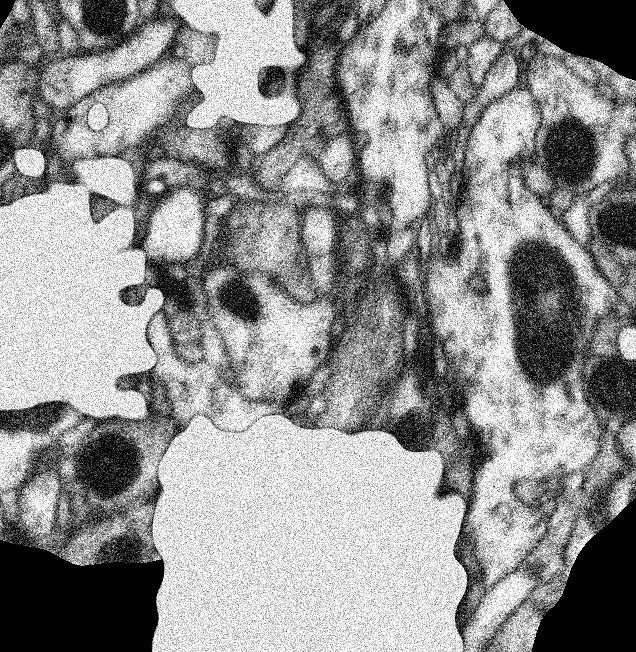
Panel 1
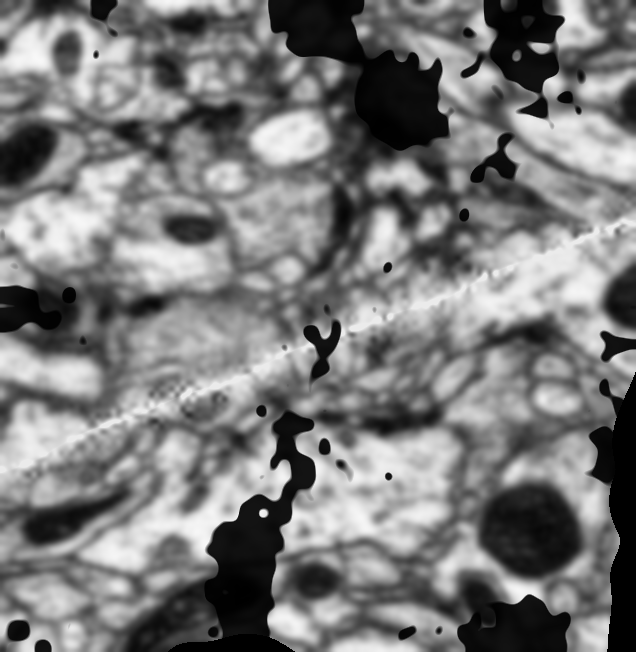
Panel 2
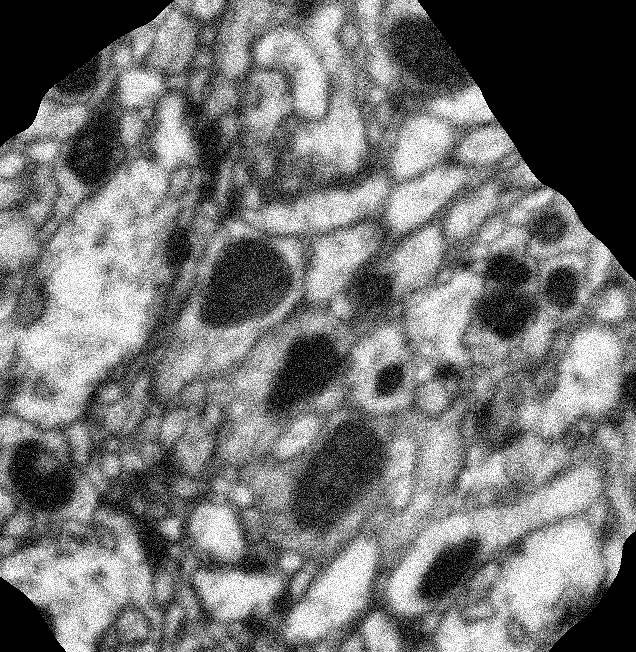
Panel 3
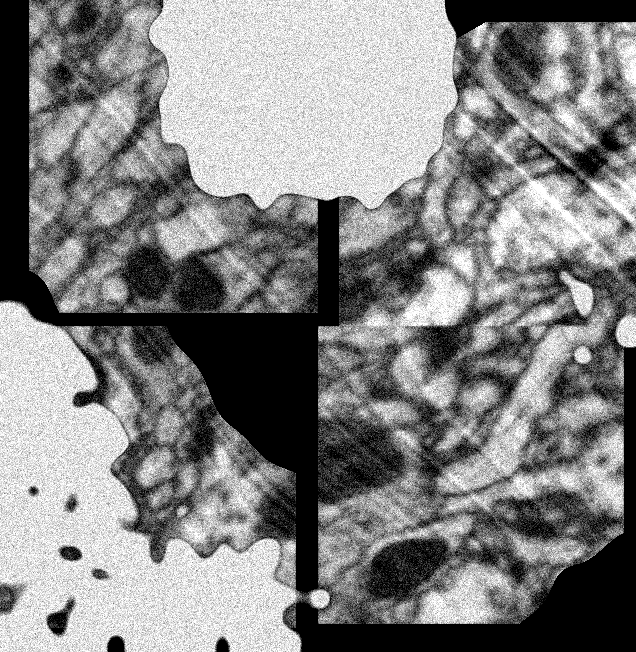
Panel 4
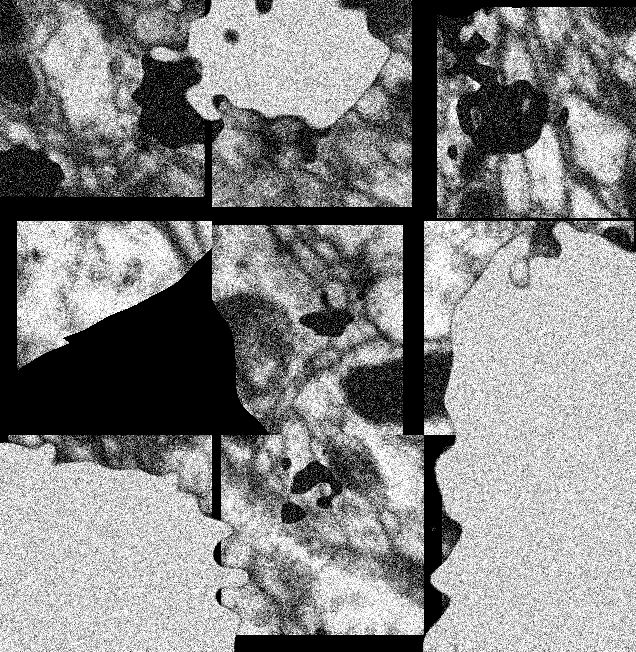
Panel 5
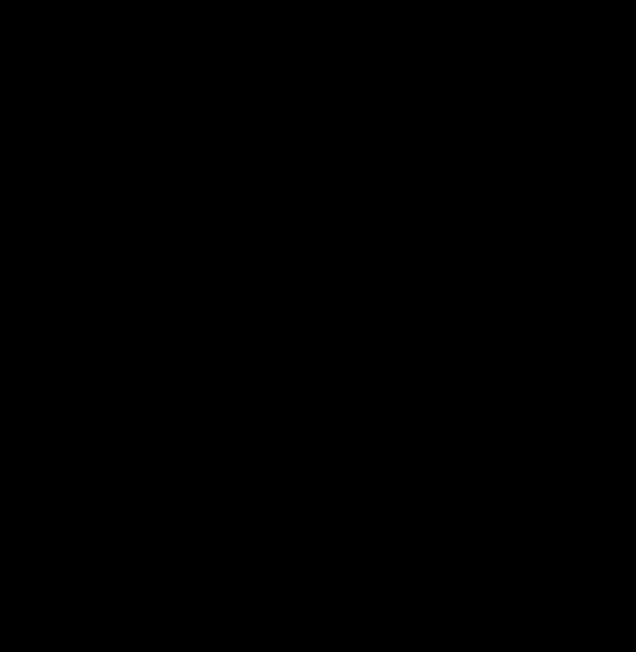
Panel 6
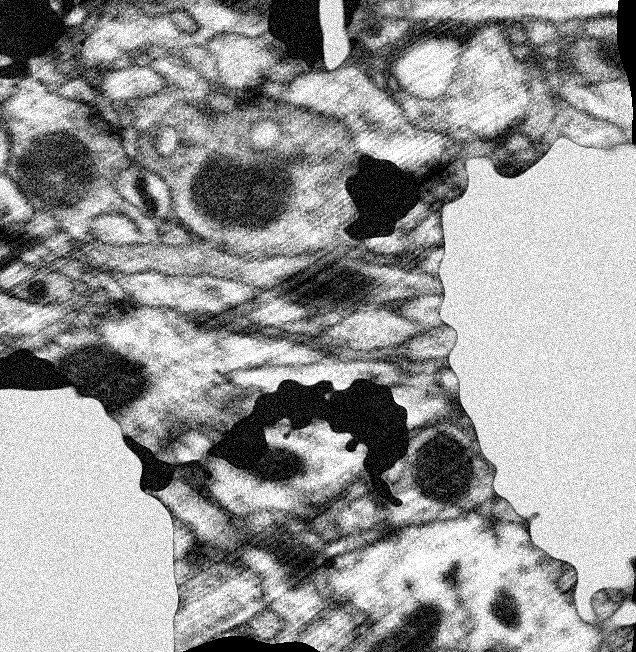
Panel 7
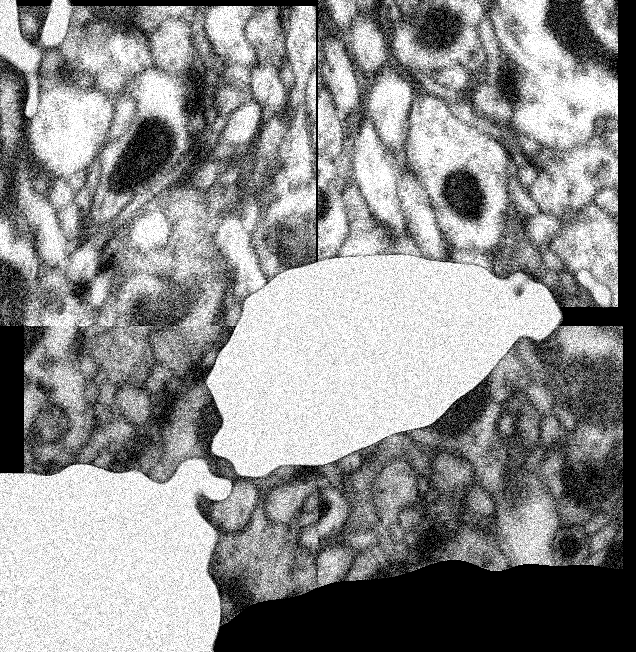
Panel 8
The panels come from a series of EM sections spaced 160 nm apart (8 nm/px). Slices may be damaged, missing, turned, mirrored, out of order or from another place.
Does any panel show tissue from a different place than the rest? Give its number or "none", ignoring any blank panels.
none

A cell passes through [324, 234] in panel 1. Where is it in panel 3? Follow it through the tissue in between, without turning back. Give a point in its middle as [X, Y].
[304, 430]

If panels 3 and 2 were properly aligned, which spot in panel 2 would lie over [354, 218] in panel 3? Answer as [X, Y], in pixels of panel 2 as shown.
[59, 386]

